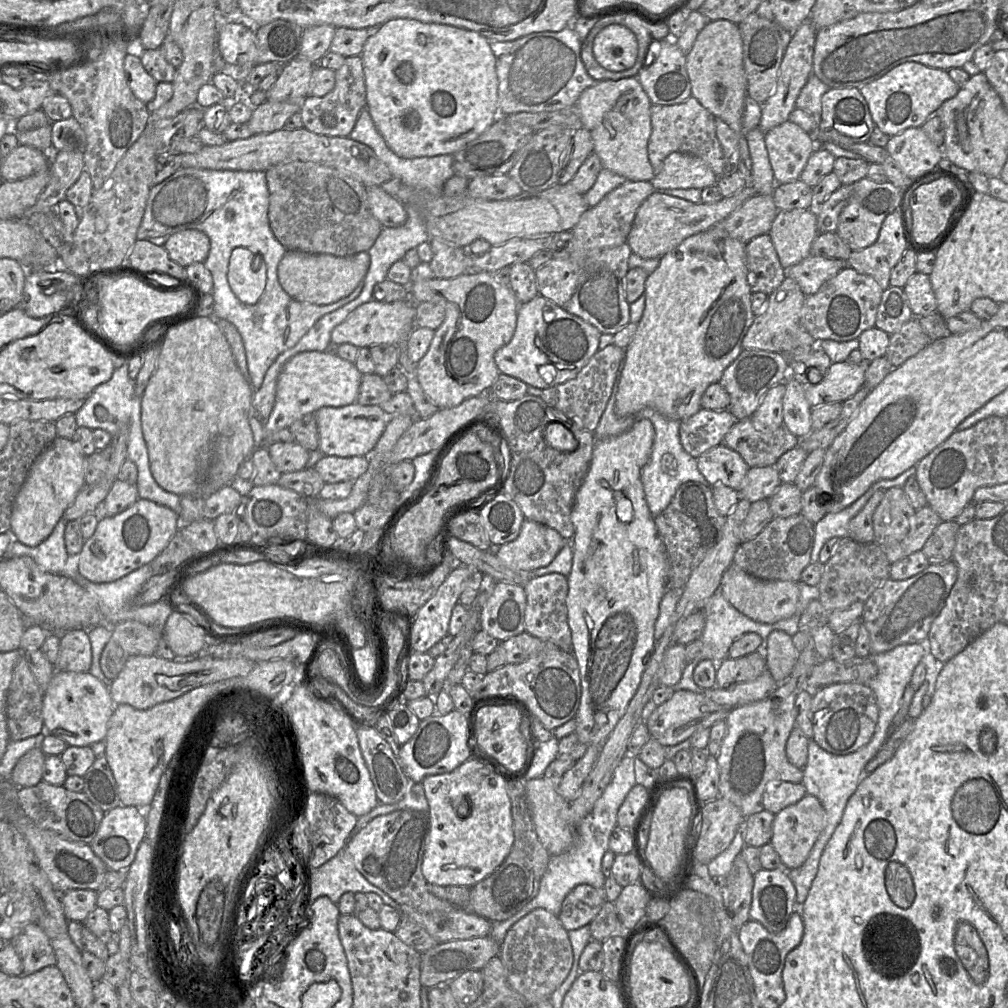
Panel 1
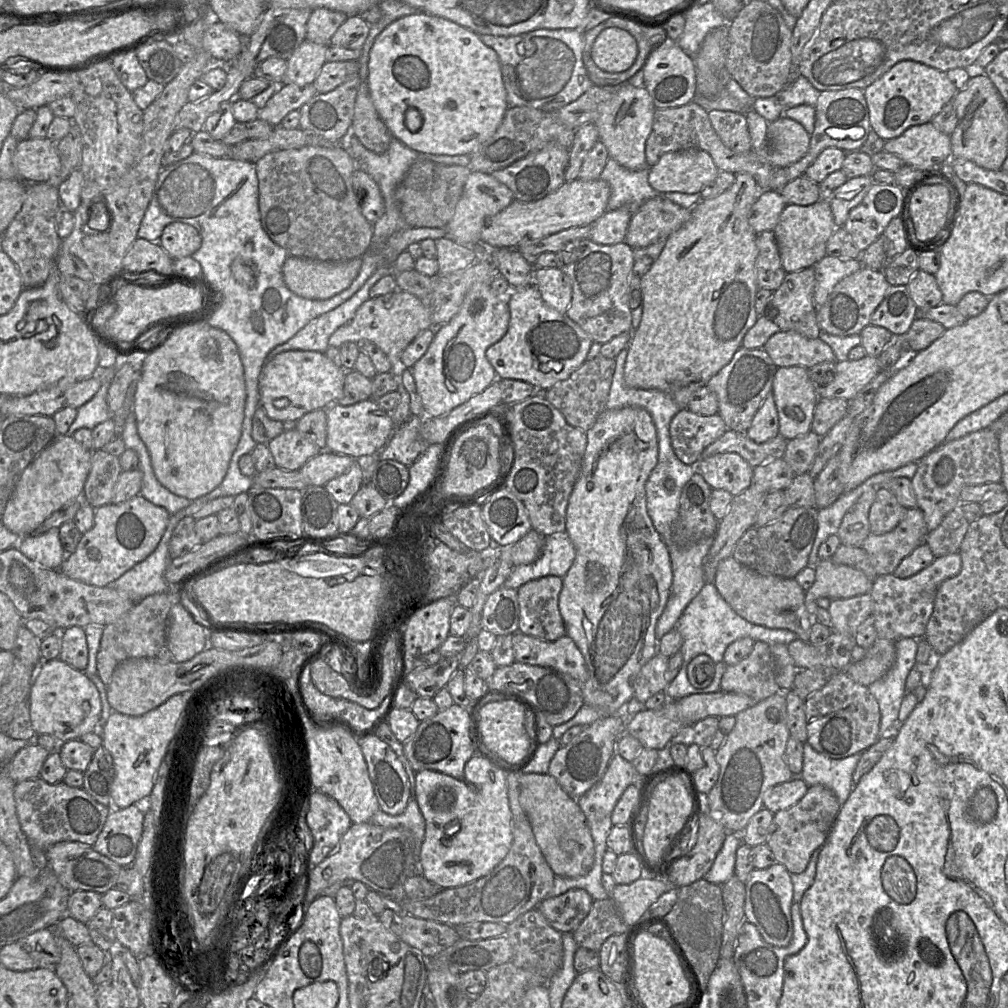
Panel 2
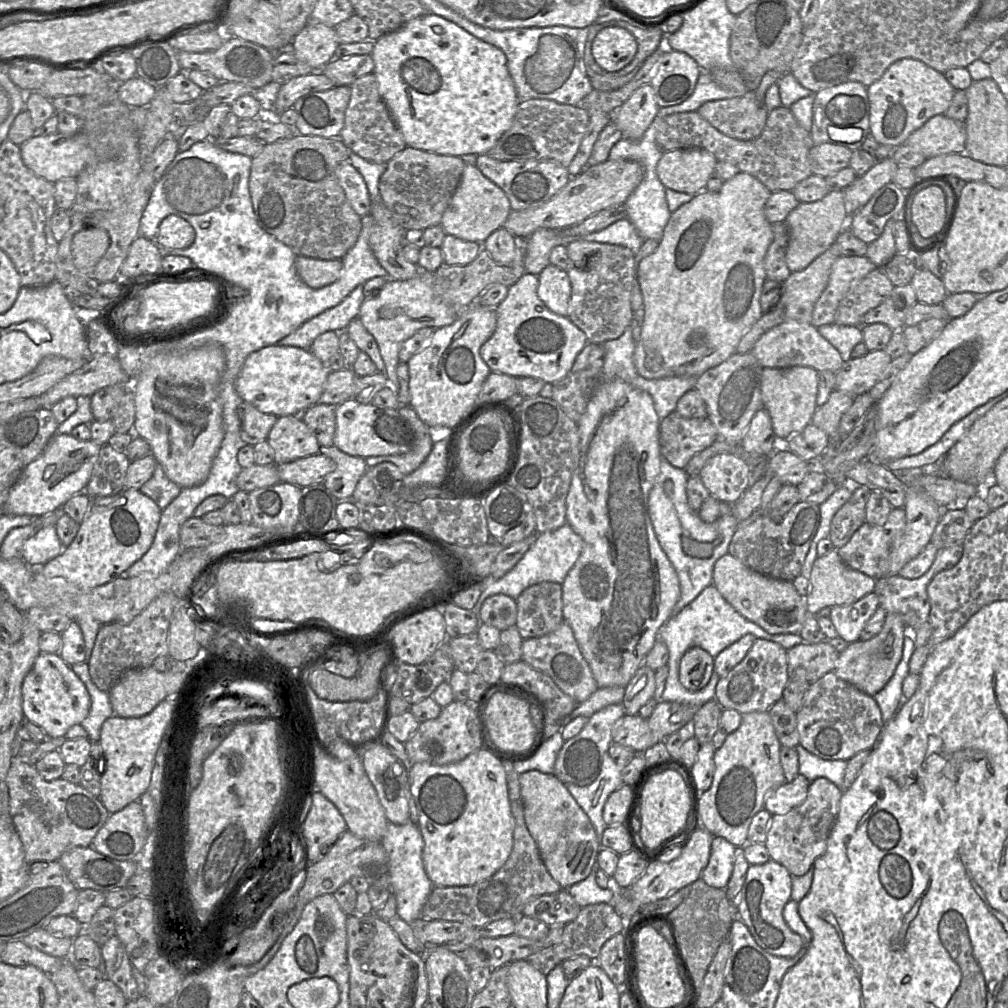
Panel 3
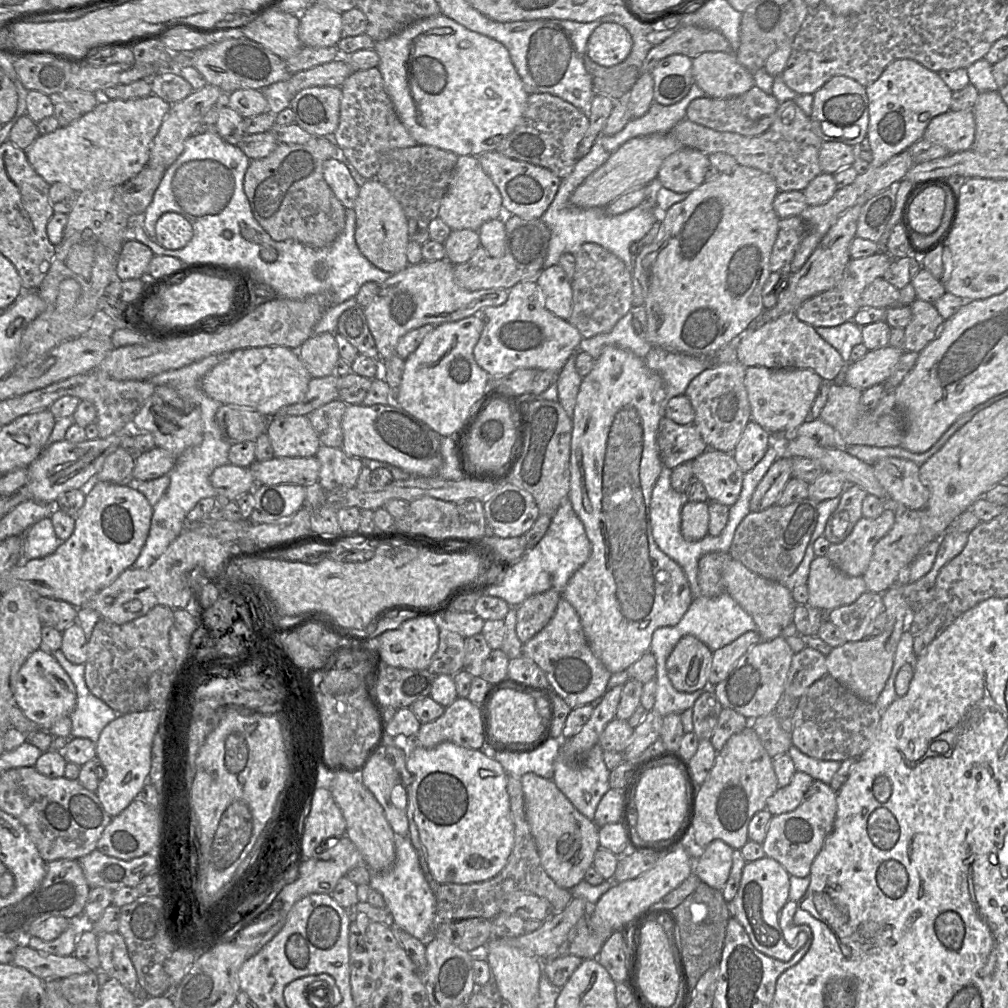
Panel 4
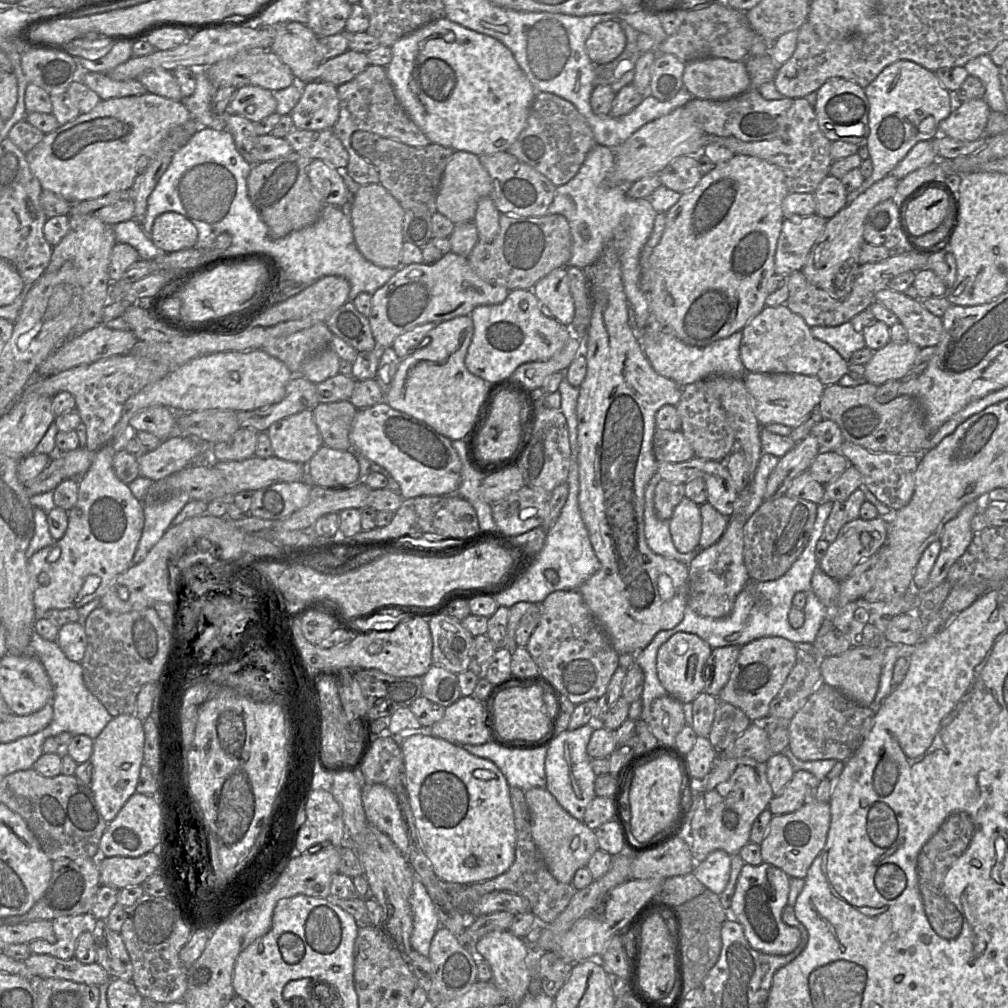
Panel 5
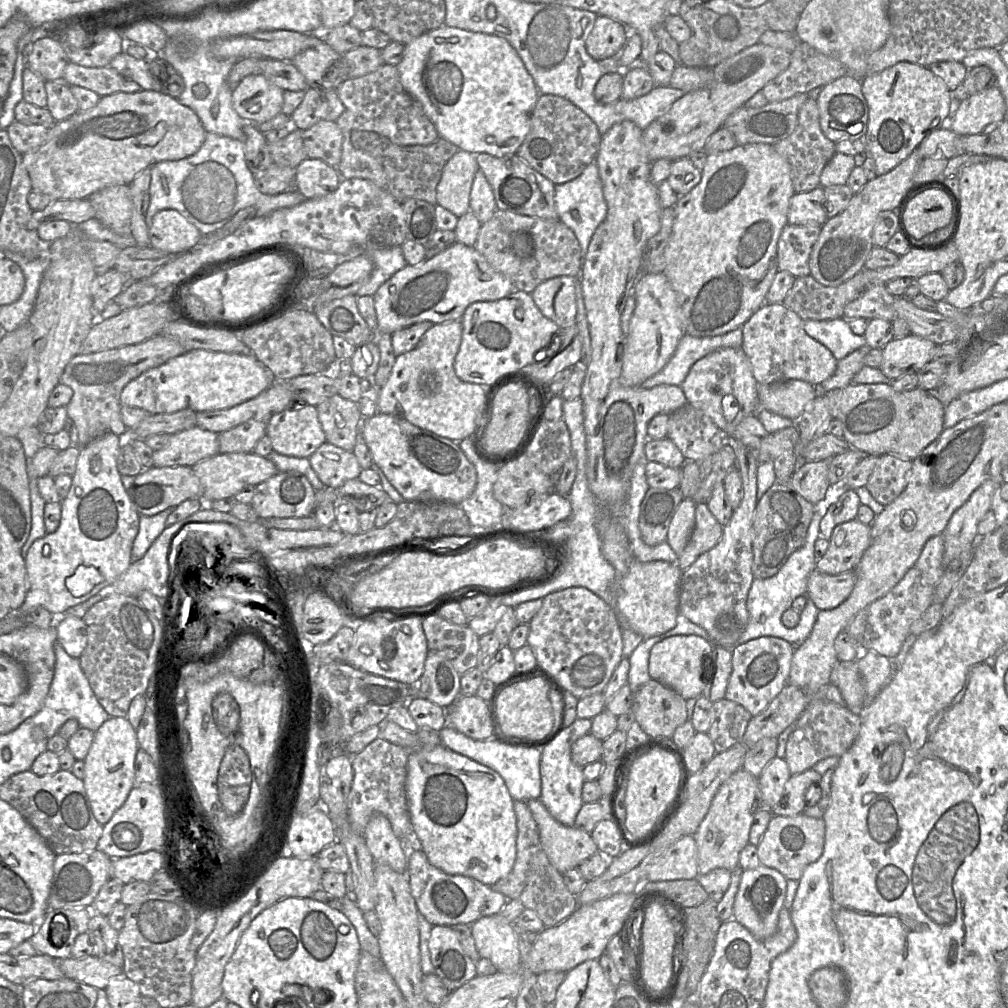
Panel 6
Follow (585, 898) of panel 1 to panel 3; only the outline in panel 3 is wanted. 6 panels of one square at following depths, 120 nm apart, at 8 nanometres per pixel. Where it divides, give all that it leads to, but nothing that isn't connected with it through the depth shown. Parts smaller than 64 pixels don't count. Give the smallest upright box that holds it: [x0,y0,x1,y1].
[522,890,581,926]

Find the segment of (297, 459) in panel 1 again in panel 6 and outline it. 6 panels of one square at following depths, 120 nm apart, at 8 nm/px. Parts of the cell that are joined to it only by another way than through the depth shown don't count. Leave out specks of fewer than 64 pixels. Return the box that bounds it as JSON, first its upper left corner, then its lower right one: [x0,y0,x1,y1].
[266,404,326,458]

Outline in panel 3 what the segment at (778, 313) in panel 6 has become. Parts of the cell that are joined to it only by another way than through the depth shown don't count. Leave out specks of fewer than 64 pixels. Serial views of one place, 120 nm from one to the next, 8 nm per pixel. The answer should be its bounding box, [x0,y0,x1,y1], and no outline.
[750,320,843,372]

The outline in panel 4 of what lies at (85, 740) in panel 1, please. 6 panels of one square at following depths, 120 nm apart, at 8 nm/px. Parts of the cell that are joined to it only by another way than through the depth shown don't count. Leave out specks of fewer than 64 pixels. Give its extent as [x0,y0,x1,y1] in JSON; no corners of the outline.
[13,649,76,731]

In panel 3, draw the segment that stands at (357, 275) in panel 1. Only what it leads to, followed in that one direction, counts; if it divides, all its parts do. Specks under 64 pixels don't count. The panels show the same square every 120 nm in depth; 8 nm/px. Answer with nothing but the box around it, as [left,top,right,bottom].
[295,255,342,289]

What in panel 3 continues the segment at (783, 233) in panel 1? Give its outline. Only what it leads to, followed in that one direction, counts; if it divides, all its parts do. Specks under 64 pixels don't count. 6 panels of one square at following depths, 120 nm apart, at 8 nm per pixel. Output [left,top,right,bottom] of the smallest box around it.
[785,190,849,271]

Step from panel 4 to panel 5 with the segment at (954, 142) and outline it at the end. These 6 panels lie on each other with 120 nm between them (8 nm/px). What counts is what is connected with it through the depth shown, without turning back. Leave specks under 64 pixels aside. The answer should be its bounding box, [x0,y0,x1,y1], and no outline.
[939,98,991,141]

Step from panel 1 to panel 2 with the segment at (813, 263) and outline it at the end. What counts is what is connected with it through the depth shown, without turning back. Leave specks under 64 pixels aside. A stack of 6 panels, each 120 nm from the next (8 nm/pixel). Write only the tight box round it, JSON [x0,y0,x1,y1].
[814,255,863,308]

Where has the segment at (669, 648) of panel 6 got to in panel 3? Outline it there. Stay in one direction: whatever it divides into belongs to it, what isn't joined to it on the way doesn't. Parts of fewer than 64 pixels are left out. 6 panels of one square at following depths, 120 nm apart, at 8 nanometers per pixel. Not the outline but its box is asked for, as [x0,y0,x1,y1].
[679,647,714,691]

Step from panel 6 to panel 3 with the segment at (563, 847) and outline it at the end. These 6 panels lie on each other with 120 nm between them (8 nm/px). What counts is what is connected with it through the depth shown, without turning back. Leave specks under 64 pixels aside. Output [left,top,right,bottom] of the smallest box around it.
[519,770,601,889]

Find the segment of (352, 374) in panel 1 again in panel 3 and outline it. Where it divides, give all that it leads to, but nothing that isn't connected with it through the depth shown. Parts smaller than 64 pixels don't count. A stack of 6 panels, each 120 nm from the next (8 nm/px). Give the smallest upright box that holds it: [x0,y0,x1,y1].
[235,344,329,417]

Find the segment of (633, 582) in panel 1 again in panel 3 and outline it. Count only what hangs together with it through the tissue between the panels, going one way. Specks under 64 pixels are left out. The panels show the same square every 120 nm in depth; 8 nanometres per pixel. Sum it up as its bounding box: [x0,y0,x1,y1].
[562,379,680,688]

